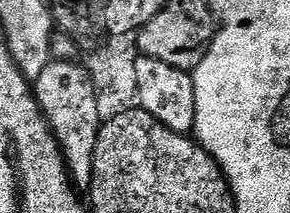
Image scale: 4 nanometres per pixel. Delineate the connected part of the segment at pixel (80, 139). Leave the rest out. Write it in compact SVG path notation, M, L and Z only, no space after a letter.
M51 60L36 79L35 92L39 107L53 129L61 153L65 156L65 165L69 168L69 179L74 189L88 191L93 185L95 143L99 139L103 124L99 115L97 85L88 68L77 61Z

